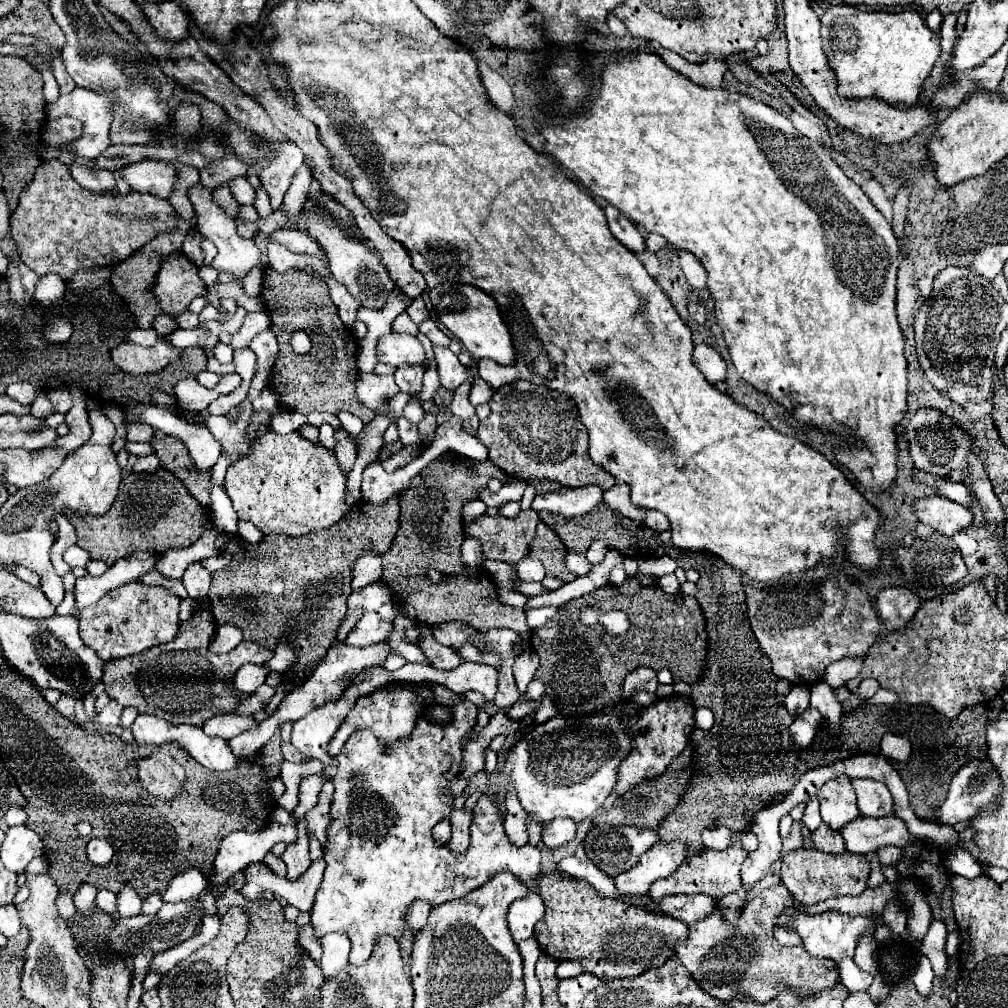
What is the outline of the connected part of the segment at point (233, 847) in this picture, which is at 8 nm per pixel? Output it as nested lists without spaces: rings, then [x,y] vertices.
[[[290,822],[286,826],[268,826],[262,832],[250,834],[250,832],[232,832],[222,840],[222,846],[218,850],[218,856],[214,860],[214,882],[218,884],[218,890],[214,894],[222,894],[228,880],[244,870],[252,862],[260,862],[266,852],[272,850],[274,844],[284,842],[292,844],[296,842],[296,824]]]

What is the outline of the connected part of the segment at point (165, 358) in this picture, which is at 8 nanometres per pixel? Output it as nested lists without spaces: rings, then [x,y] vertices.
[[[168,336],[160,338],[158,344],[146,348],[138,344],[120,344],[112,350],[112,360],[120,370],[128,374],[152,374],[166,368],[172,360],[180,360],[182,350],[178,350]]]

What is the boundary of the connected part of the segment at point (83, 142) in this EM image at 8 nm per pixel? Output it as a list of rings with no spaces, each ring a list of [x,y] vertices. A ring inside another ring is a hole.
[[[76,86],[70,94],[62,94],[56,102],[48,103],[45,108],[45,113],[49,120],[70,116],[82,122],[82,136],[76,142],[72,142],[72,148],[76,150],[78,156],[96,158],[104,148],[110,146],[108,130],[110,130],[110,124],[114,120],[114,104],[112,104],[112,98],[106,92],[98,92],[98,90],[90,90],[90,88]]]

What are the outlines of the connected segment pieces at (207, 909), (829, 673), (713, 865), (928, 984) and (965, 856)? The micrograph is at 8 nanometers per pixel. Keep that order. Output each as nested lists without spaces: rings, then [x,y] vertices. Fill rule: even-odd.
[[[203,892],[200,894],[200,906],[198,908],[203,914],[214,915],[217,913],[217,907],[215,905],[215,898],[209,892]]]
[[[842,658],[826,668],[824,680],[832,690],[836,690],[836,688],[844,686],[848,680],[856,678],[860,674],[860,670],[862,670],[862,660],[844,660]]]
[[[732,844],[726,850],[710,850],[708,848],[708,850],[692,856],[692,860],[682,864],[670,876],[666,876],[662,880],[656,880],[650,886],[648,896],[656,902],[666,898],[666,896],[672,896],[672,894],[708,894],[708,896],[714,896],[714,898],[722,898],[722,896],[742,888],[740,866],[742,866],[746,856],[748,856],[748,852],[740,844]]]
[[[918,956],[918,964],[916,964],[916,972],[912,974],[912,982],[924,998],[928,998],[932,992],[932,980],[934,980],[934,972],[932,972],[930,962],[924,956]]]
[[[952,846],[946,856],[946,868],[964,878],[976,878],[982,874],[982,866],[972,858],[972,854],[960,846]]]

